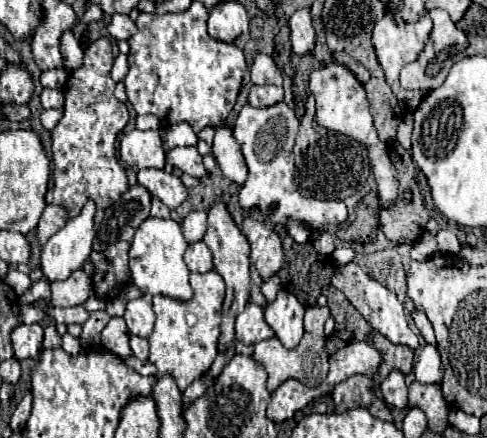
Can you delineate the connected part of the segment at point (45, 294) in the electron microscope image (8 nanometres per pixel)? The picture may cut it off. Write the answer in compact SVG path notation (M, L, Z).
M44 280L34 282L34 286L26 294L20 296L20 302L22 304L32 304L34 300L40 300L40 298L46 298L46 300L50 298L50 284L44 282Z

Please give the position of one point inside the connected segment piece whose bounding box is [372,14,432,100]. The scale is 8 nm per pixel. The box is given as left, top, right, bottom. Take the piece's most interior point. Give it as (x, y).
(395, 46)

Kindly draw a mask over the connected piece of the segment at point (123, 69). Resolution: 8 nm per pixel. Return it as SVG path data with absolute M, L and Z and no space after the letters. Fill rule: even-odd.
M118 54L114 60L114 68L112 68L112 78L118 82L126 76L128 72L128 56L126 54Z

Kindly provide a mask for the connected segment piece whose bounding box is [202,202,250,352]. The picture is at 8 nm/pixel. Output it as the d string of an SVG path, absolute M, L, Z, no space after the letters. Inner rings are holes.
M222 202L214 204L212 210L208 212L208 230L202 238L206 242L206 246L210 248L212 256L214 256L214 270L224 278L226 282L226 300L224 300L224 308L222 308L222 324L220 324L220 338L218 338L218 352L228 352L234 348L234 320L240 308L240 302L248 302L250 298L250 244L246 240L246 236L240 232L240 228L236 226L236 222L232 220L232 216L228 214L226 206Z

